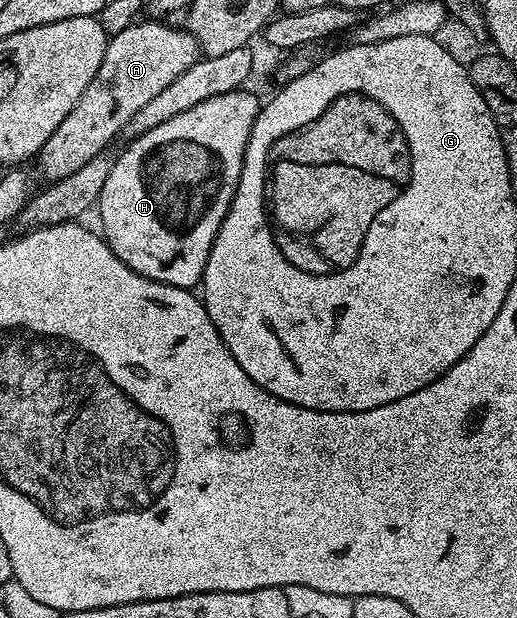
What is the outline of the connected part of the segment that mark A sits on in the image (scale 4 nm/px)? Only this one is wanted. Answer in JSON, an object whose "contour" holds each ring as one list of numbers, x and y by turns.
{"contour":[[142,19,107,40,100,71,92,75,92,83,84,87,84,95,76,99,76,107,72,107,64,123,52,131,52,139,44,143,36,158,38,169,47,182,64,179,80,171,88,159,106,153,128,119,199,60,200,50,193,35,168,24,161,20]]}

